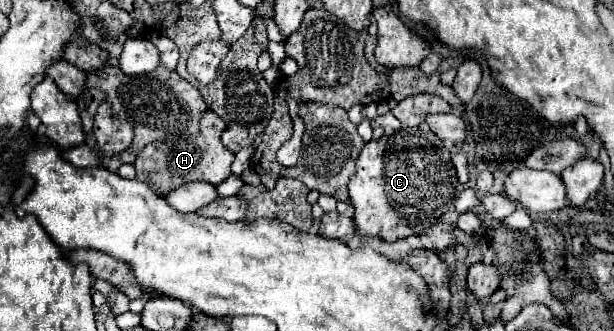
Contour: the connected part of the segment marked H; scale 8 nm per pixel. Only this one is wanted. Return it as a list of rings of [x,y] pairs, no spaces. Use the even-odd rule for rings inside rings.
[[[207,110],[201,120],[201,134],[189,140],[169,140],[169,142],[153,142],[149,144],[135,160],[137,180],[143,180],[157,194],[167,194],[171,188],[183,182],[203,180],[213,186],[221,184],[231,176],[231,164],[235,154],[221,144],[221,132],[225,130],[225,122],[213,112]]]

